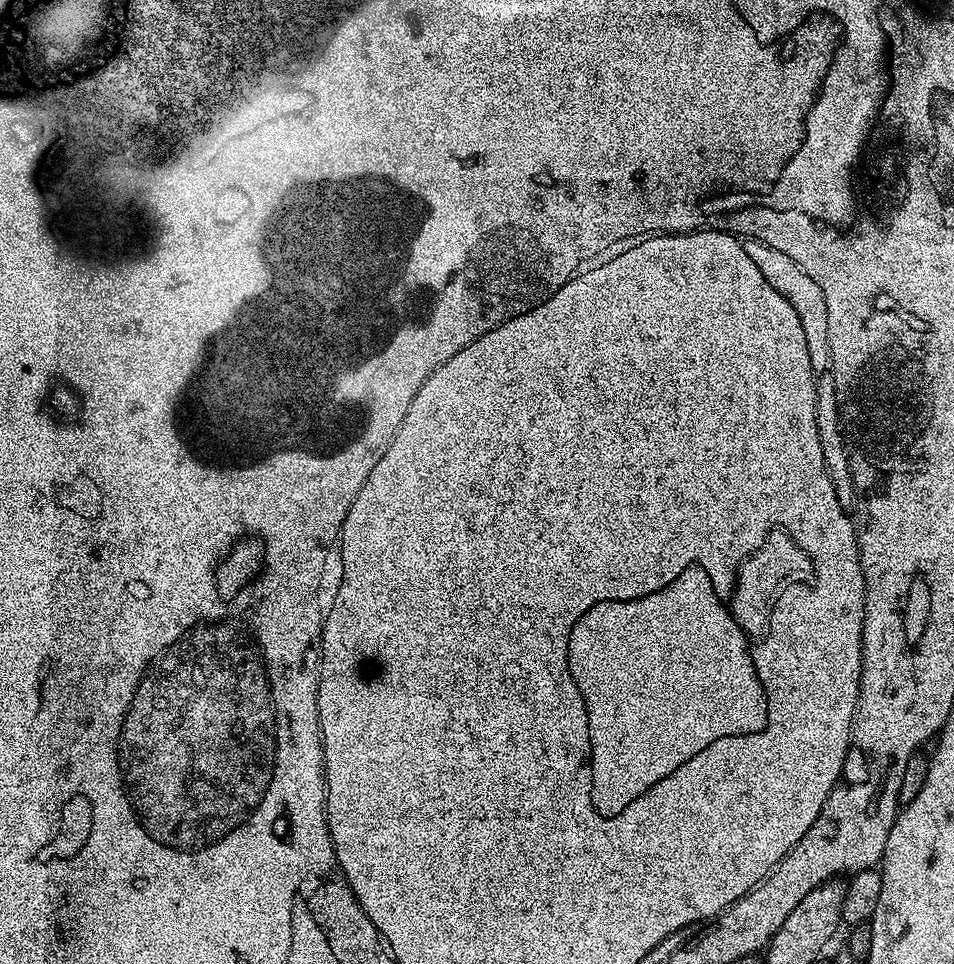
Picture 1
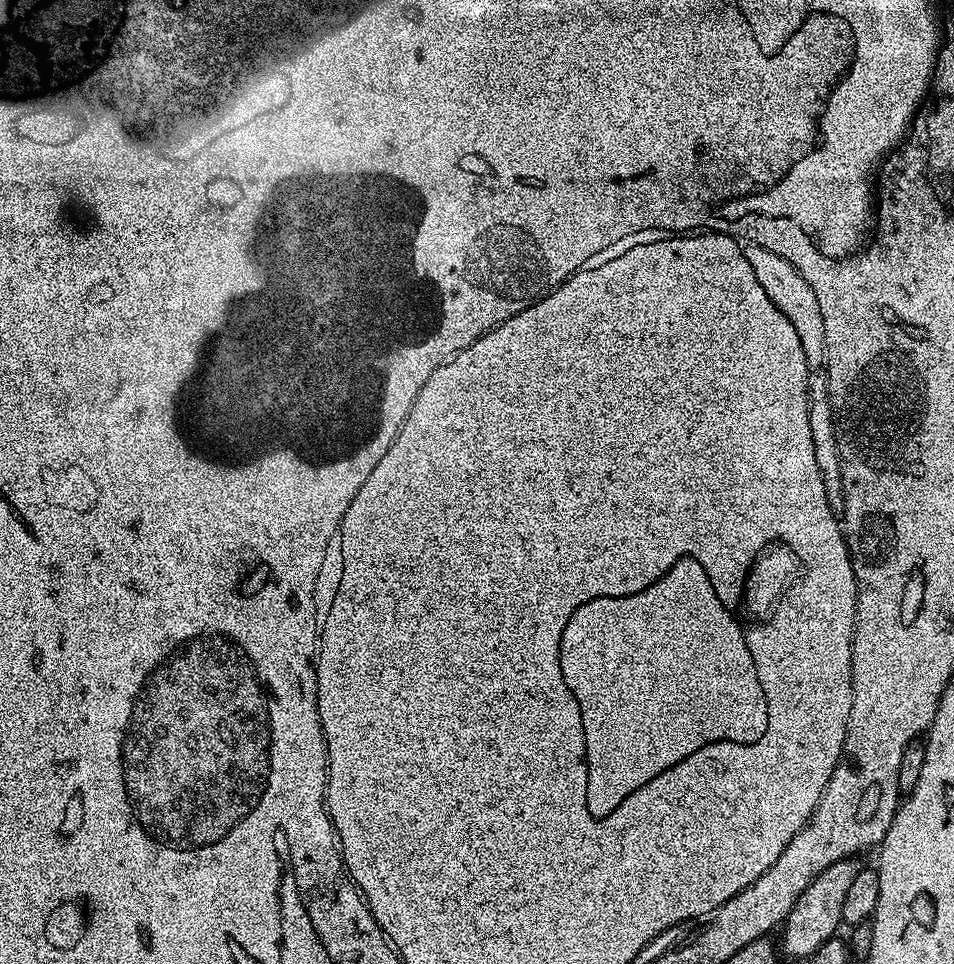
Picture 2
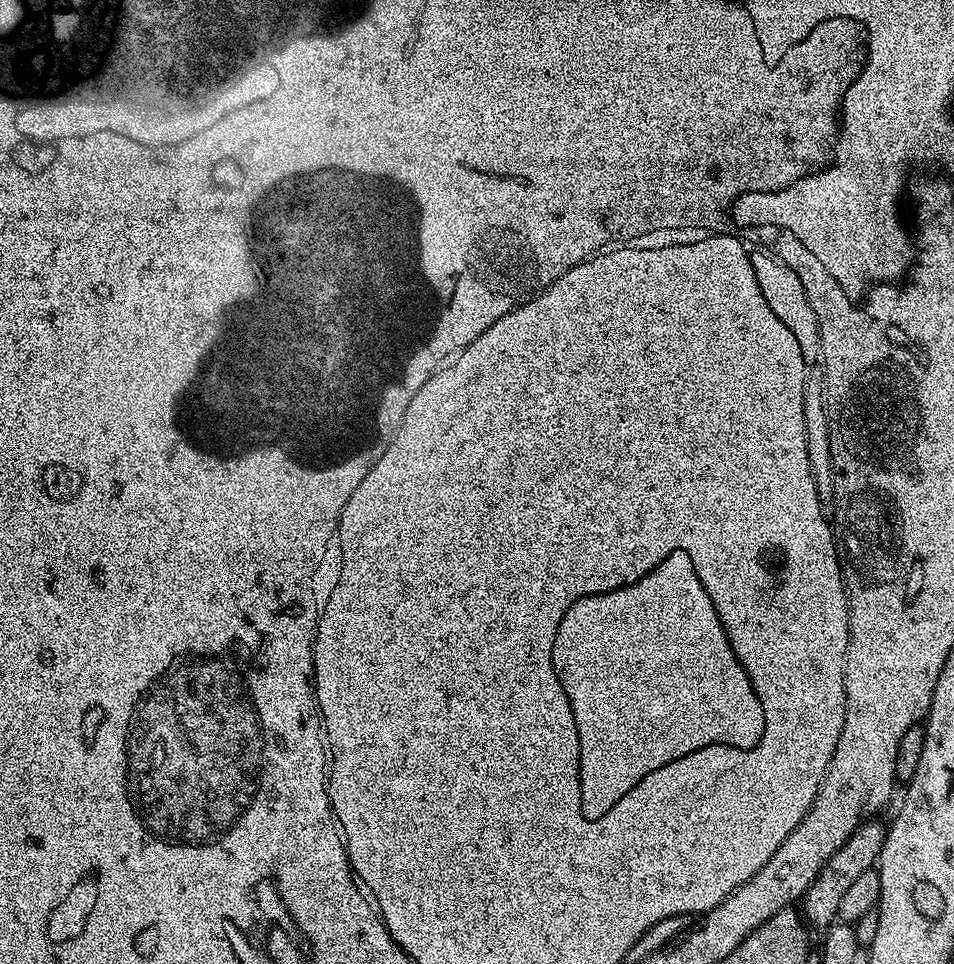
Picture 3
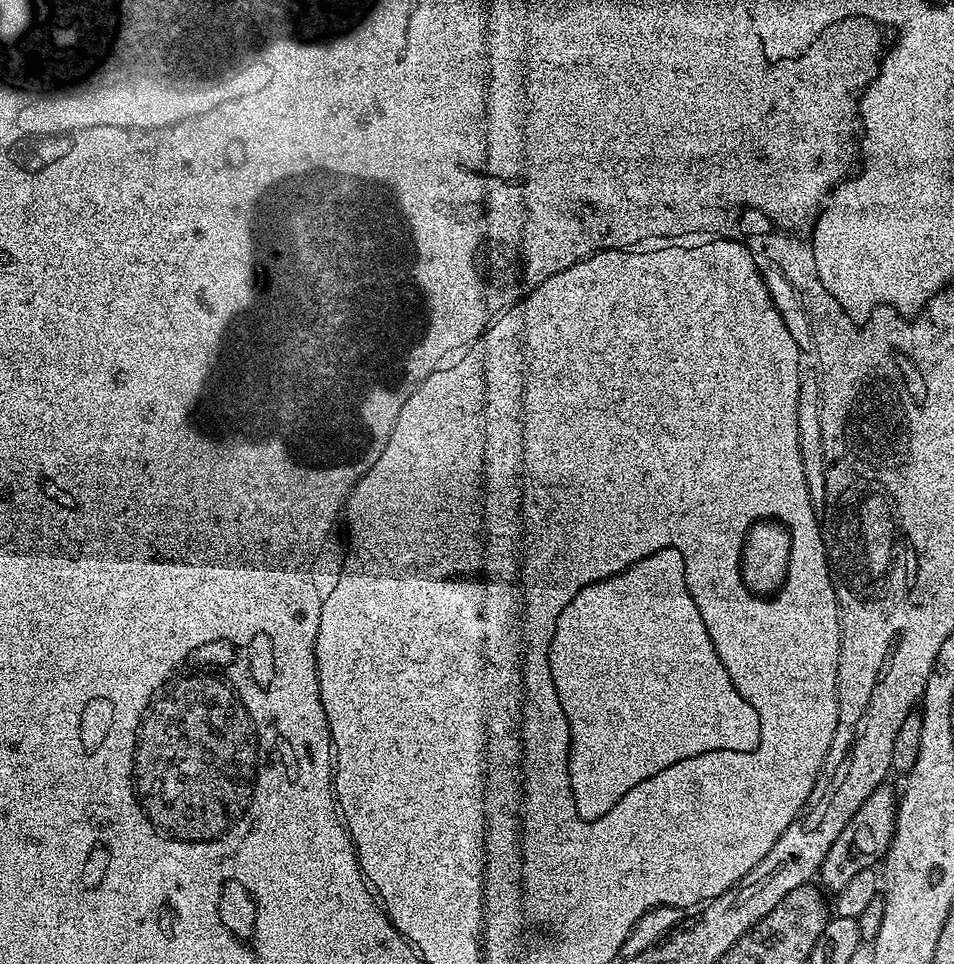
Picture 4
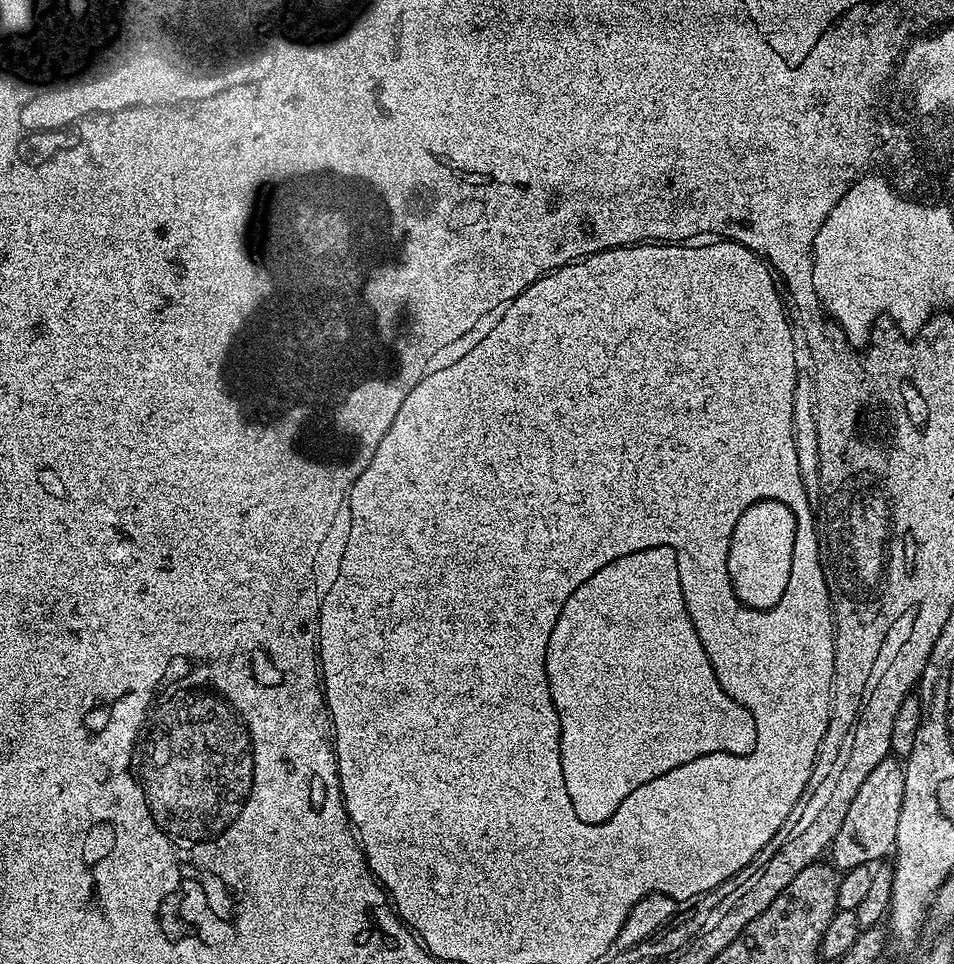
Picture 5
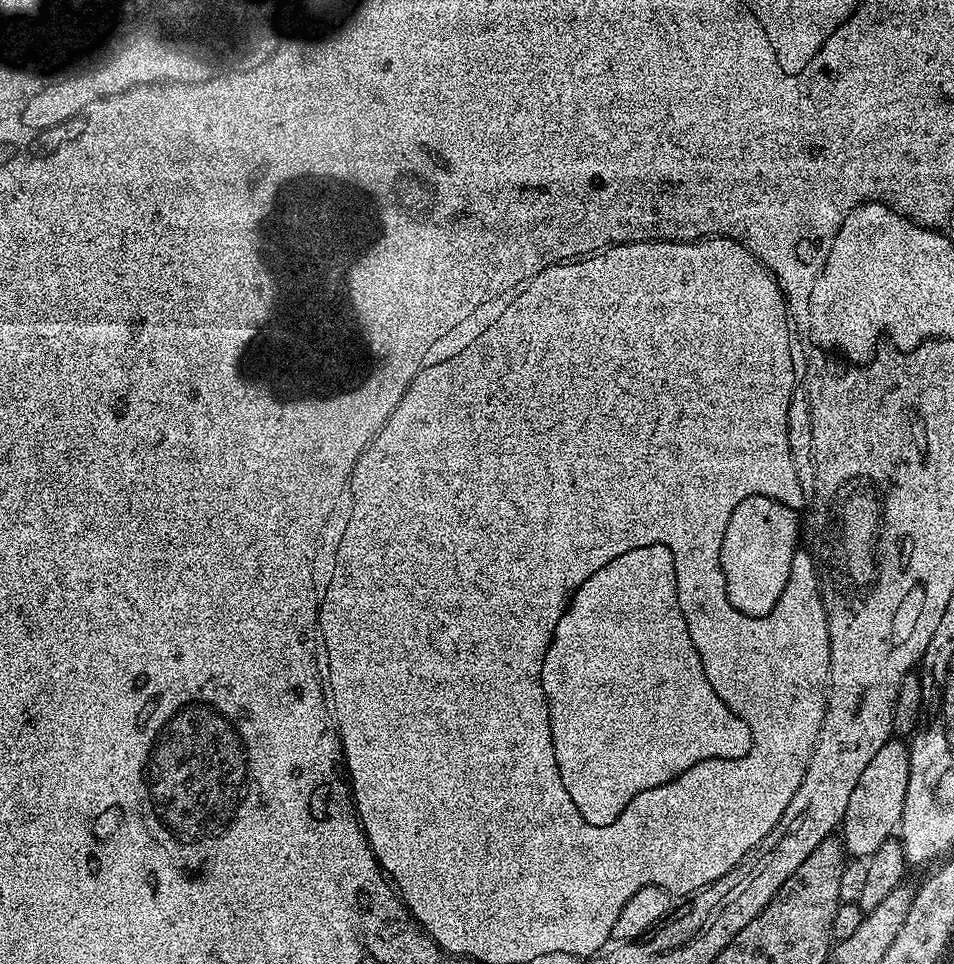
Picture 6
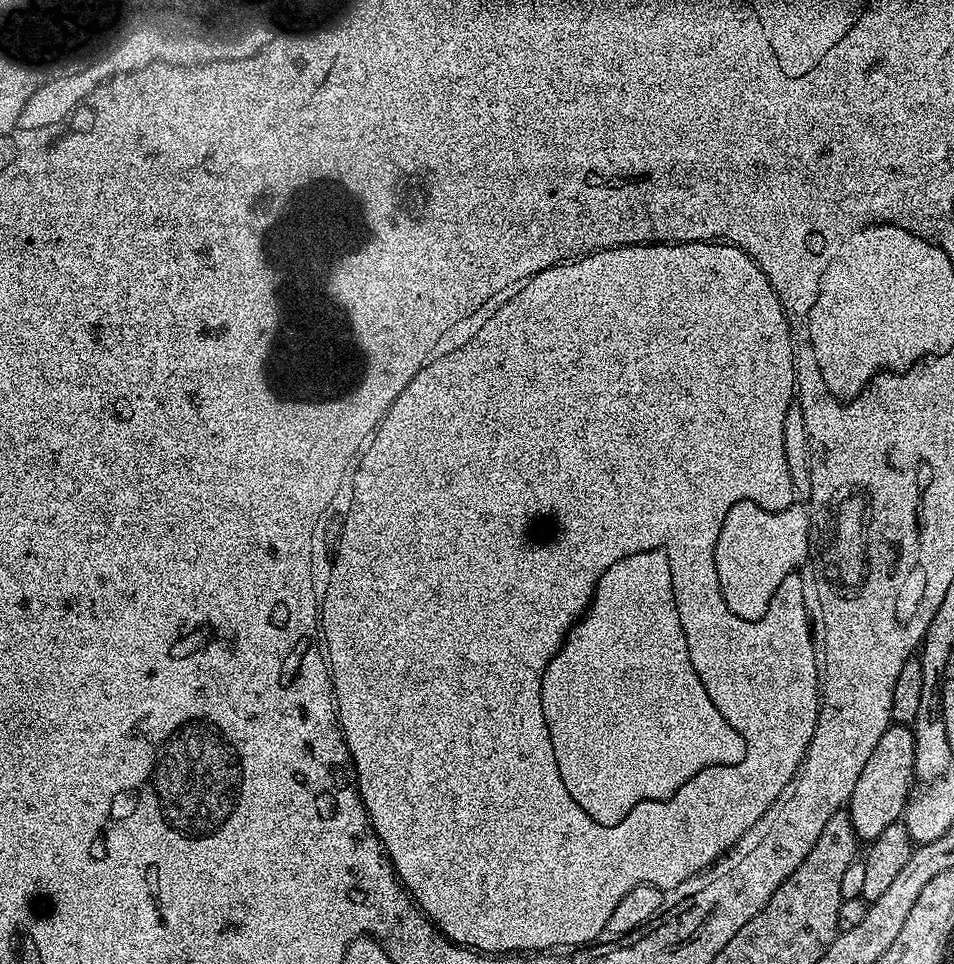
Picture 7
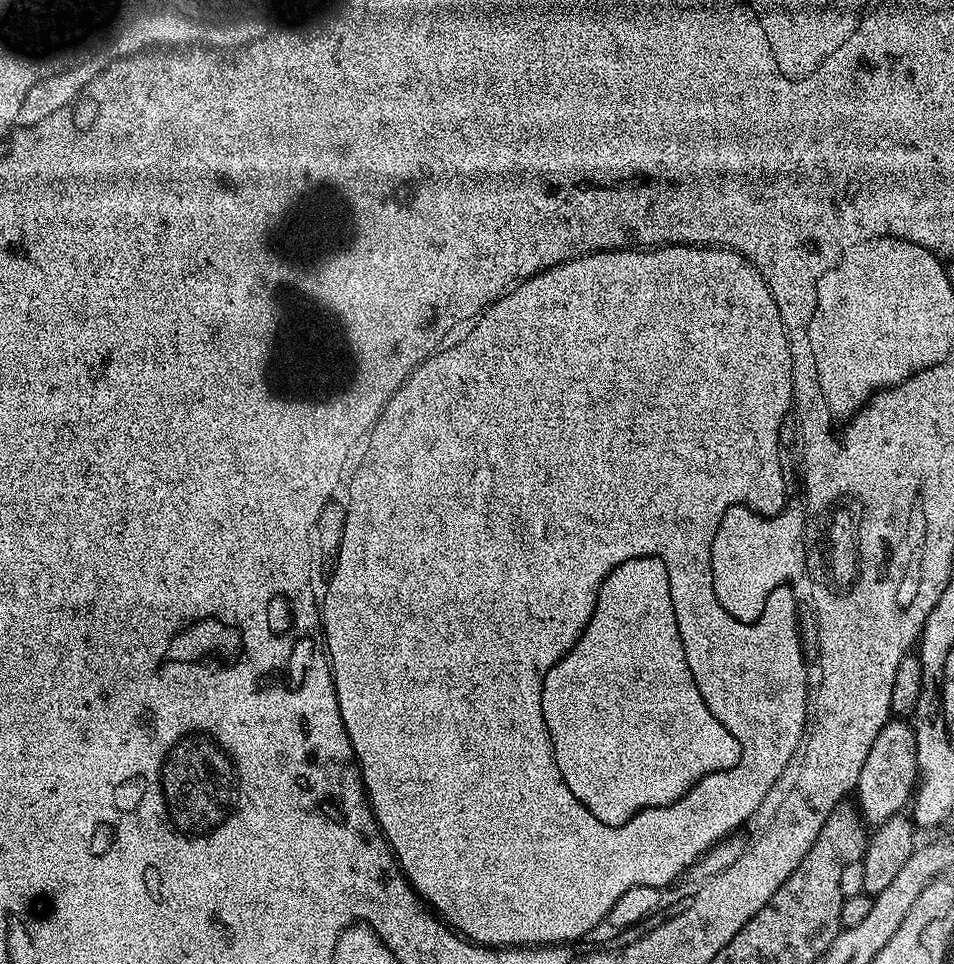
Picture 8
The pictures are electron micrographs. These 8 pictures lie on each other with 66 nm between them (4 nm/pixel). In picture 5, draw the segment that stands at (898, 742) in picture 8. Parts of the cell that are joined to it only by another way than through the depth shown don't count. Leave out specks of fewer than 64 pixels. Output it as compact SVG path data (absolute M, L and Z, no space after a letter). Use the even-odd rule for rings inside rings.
M899 759L883 760L874 766L874 770L870 770L866 782L858 786L858 794L854 794L850 810L846 810L846 819L832 840L830 860L841 873L849 872L854 866L875 865L895 849L898 814L902 814L902 798L905 794L904 766Z

